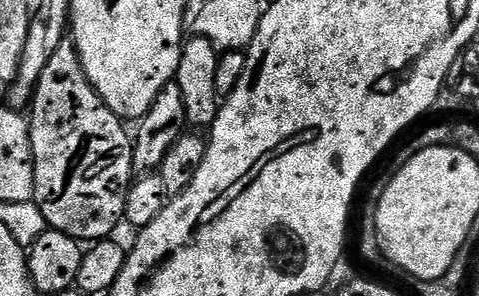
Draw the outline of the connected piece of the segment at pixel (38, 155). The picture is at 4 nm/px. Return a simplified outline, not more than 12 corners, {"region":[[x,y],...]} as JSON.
{"region":[[64,38],[29,105],[48,229],[108,239],[132,133]]}

